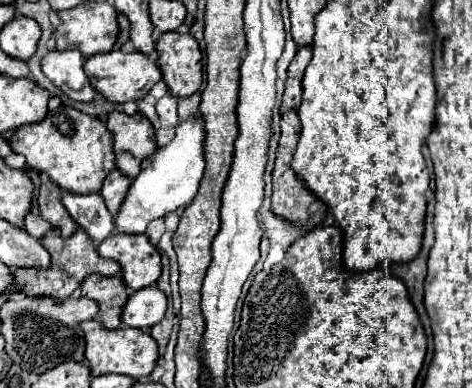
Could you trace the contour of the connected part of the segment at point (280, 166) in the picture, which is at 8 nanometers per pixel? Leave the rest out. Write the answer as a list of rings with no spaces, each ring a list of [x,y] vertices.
[[[291,109],[289,113],[283,113],[281,119],[281,139],[279,139],[279,149],[275,157],[275,169],[273,169],[273,197],[271,197],[271,207],[277,215],[285,217],[291,223],[297,223],[305,229],[311,229],[313,225],[319,225],[327,213],[327,205],[313,193],[309,191],[301,177],[291,169],[291,157],[299,141],[299,117],[297,111]]]

